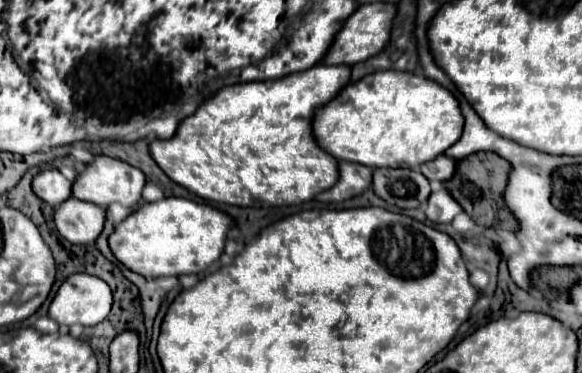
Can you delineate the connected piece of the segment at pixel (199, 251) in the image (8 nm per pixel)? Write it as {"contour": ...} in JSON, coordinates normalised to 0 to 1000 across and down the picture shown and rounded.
{"contour":[[[282,531],[230,563],[199,606],[186,649],[196,686],[247,745],[340,735],[378,692],[399,601],[402,590],[392,574],[361,547],[340,547],[320,531]]]}

